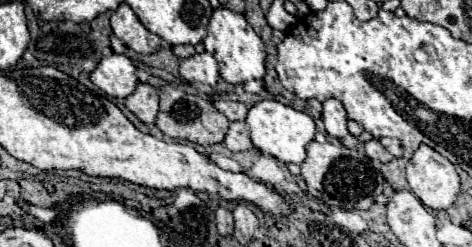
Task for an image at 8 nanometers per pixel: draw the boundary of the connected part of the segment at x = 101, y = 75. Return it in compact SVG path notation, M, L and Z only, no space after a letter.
M110 54L100 60L96 70L90 74L90 80L108 96L126 98L138 86L136 64L126 54Z

